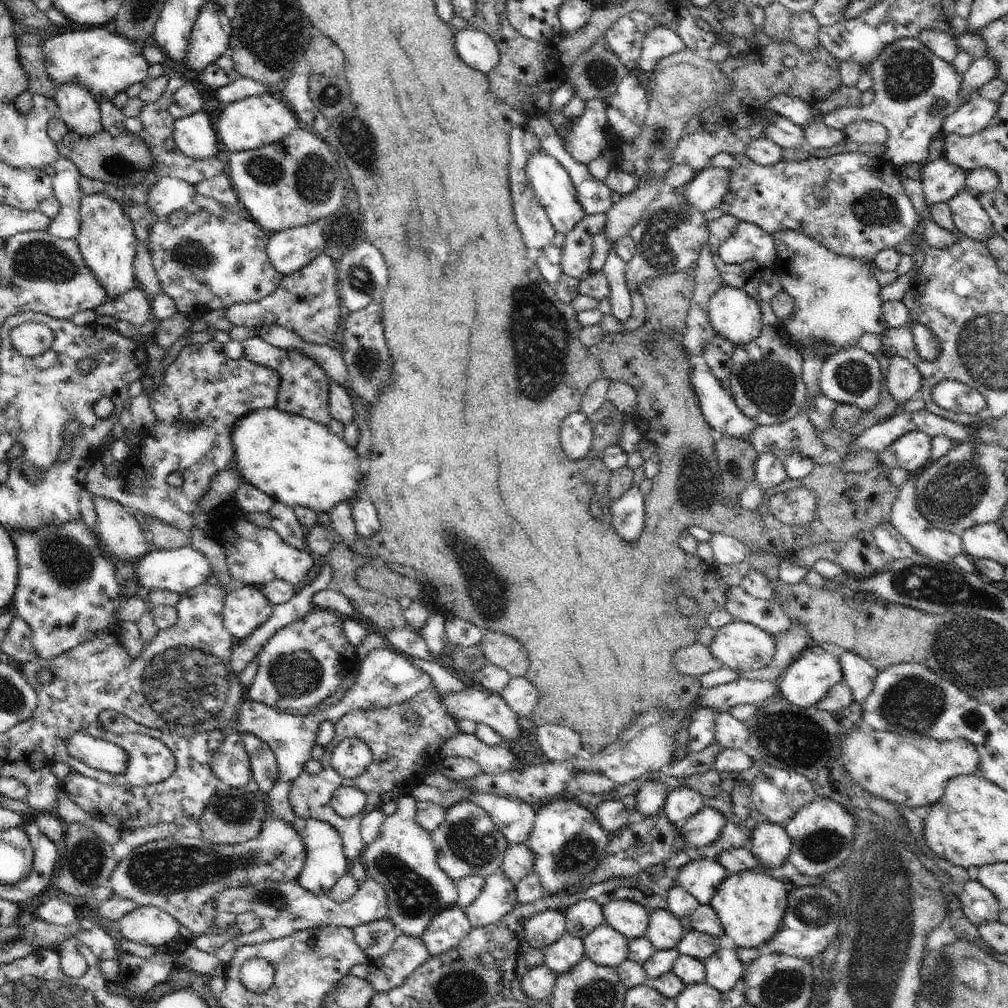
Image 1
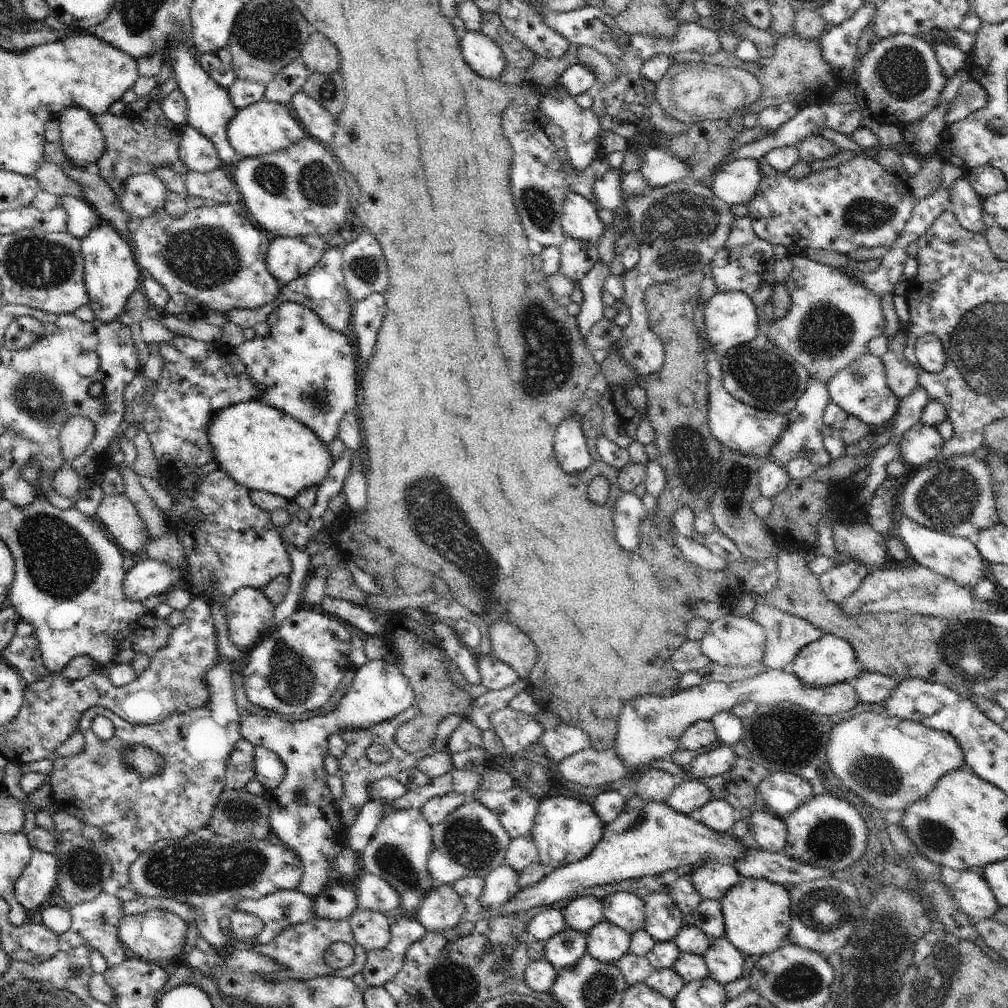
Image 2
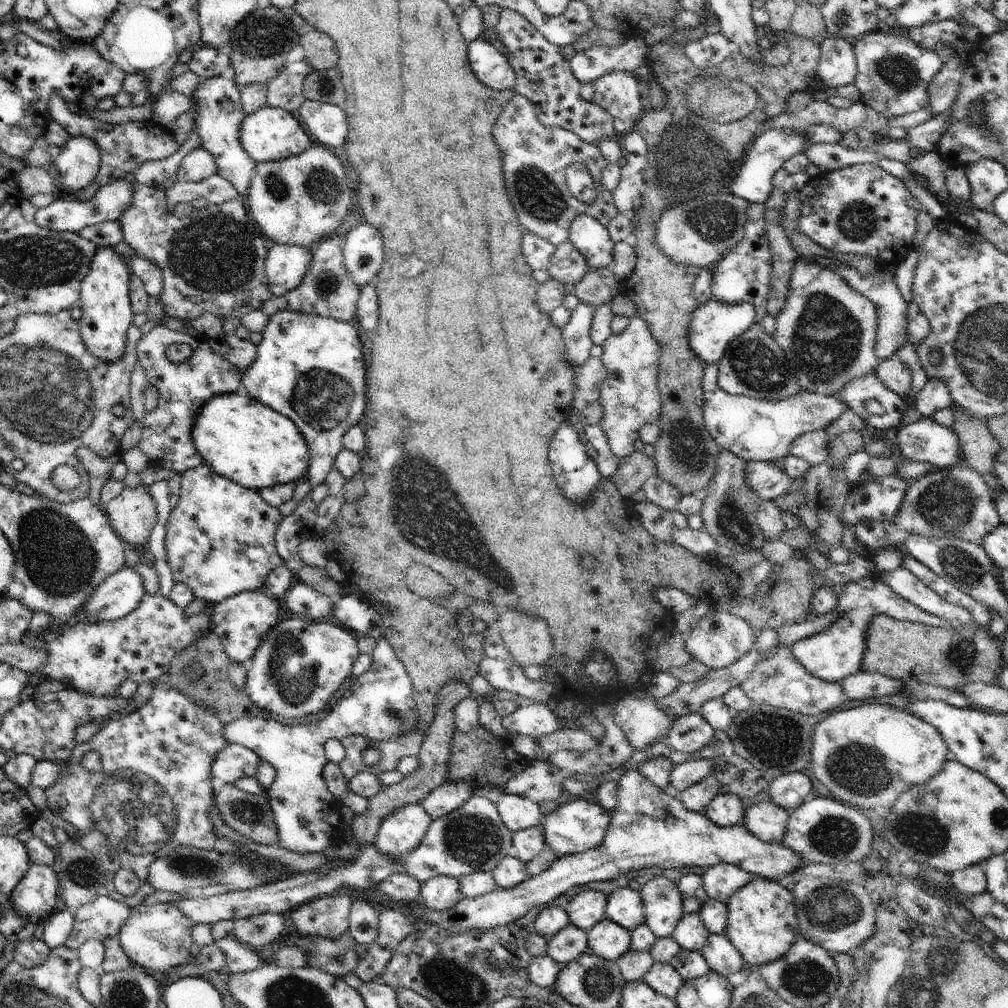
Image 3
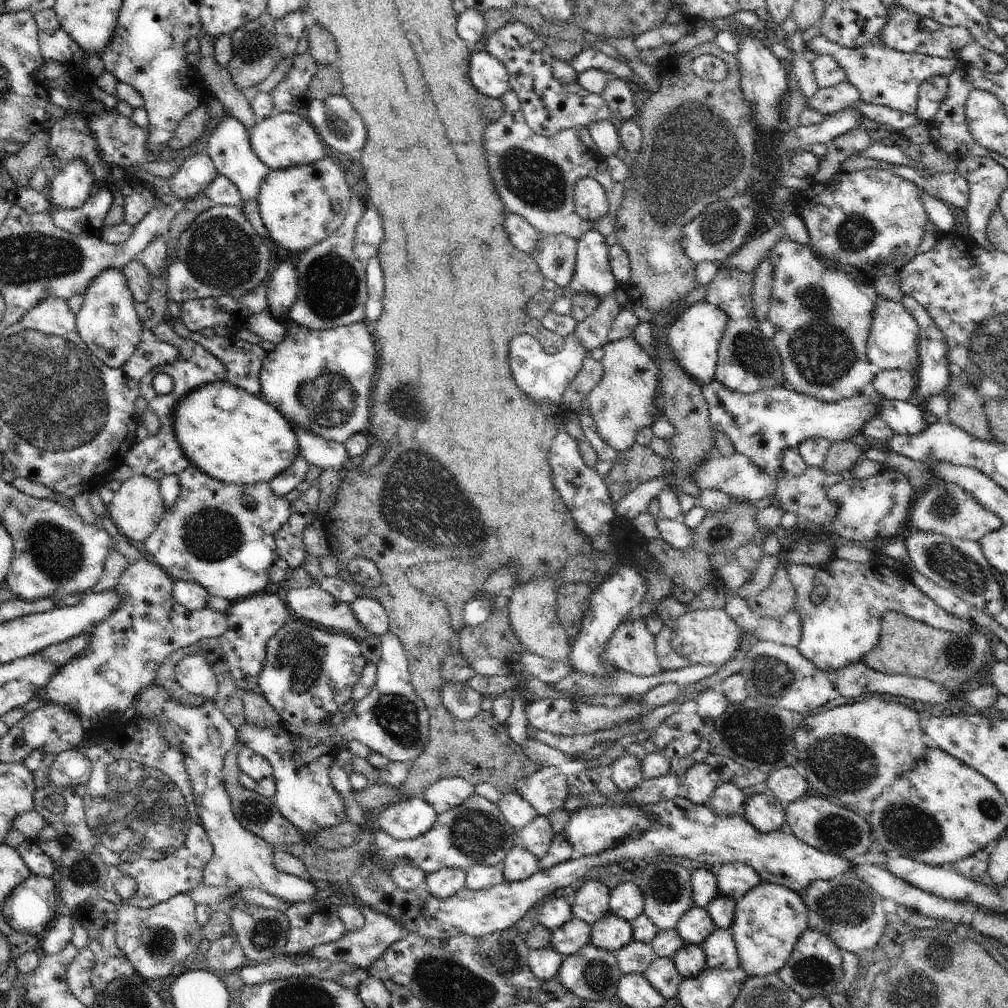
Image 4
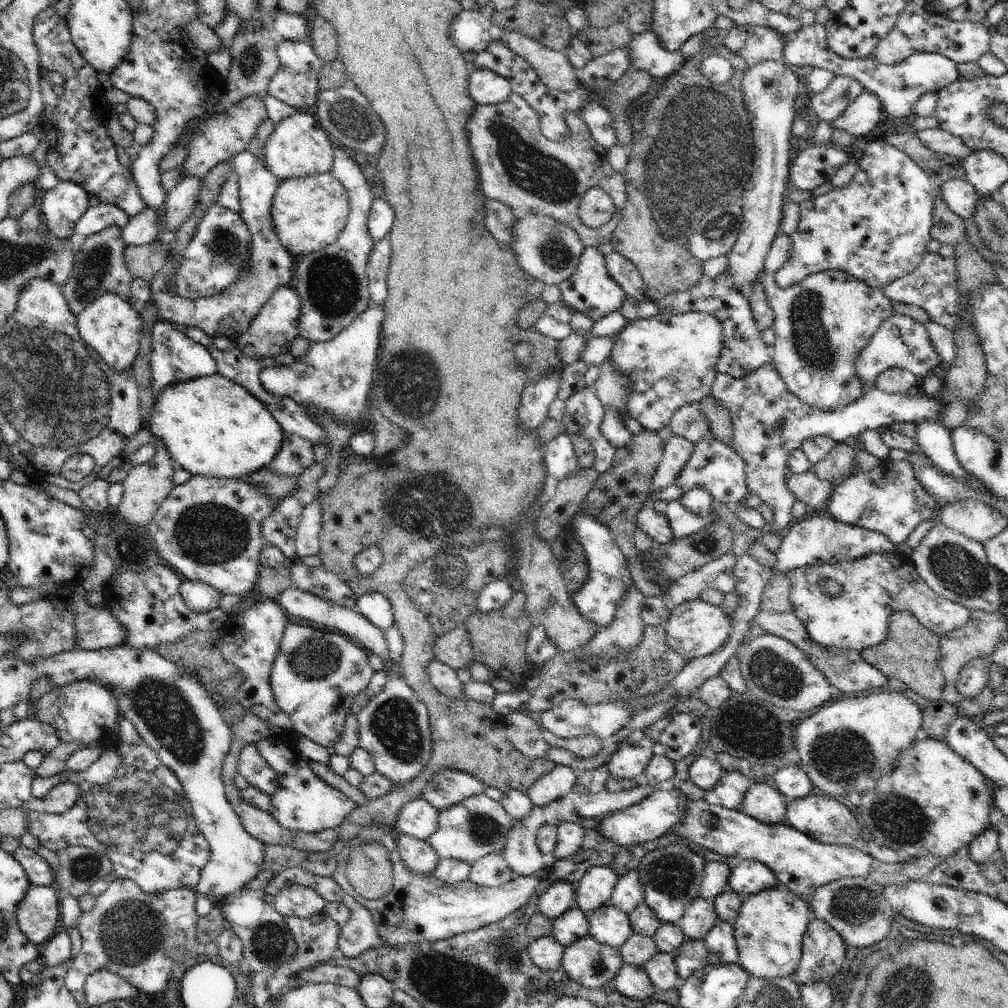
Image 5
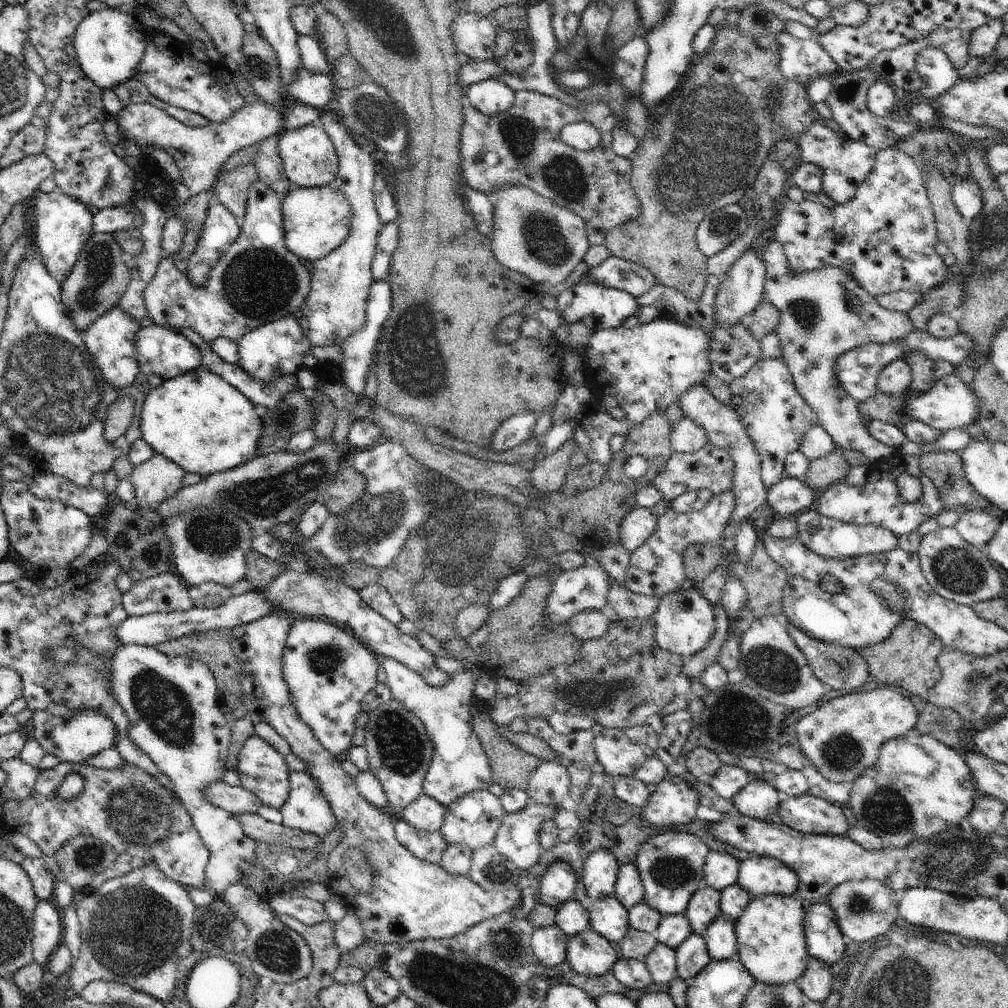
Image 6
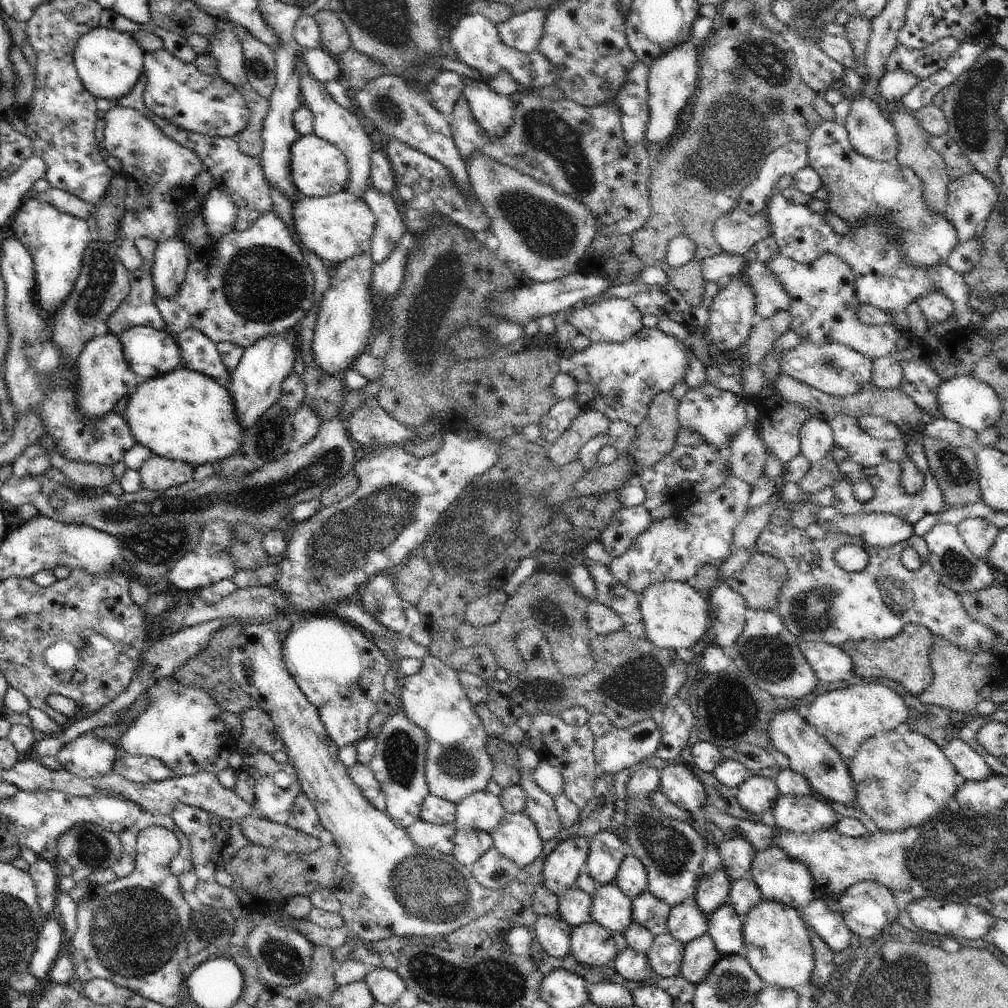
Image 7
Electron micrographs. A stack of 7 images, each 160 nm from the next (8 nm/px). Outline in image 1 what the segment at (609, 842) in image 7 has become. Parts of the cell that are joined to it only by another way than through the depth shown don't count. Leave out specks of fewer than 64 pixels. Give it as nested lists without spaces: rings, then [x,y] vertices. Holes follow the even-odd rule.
[[[592,899],[575,902],[565,910],[566,928],[571,935],[584,940],[597,926],[605,922],[603,906]]]

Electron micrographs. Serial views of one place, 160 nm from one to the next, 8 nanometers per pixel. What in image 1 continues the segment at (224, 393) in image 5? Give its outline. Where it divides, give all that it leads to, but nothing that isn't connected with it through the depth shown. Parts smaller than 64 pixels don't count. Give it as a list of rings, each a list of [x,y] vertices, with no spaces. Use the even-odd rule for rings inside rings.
[[[275,407],[266,410],[256,410],[252,414],[246,414],[244,418],[238,418],[238,422],[232,428],[232,444],[234,444],[234,458],[232,458],[232,461],[236,462],[235,470],[238,470],[238,474],[242,476],[242,482],[252,484],[252,486],[258,488],[258,490],[264,492],[267,496],[270,496],[276,503],[284,504],[290,509],[300,506],[300,508],[310,508],[310,510],[314,510],[317,514],[320,512],[329,513],[338,502],[348,500],[348,502],[353,503],[358,498],[358,495],[363,492],[363,487],[367,480],[366,466],[363,466],[362,458],[358,456],[355,448],[350,448],[344,442],[342,437],[332,434],[328,426],[324,426],[324,424],[319,424],[318,422],[314,422],[314,420],[309,420],[307,417],[302,417],[298,414],[280,411]]]

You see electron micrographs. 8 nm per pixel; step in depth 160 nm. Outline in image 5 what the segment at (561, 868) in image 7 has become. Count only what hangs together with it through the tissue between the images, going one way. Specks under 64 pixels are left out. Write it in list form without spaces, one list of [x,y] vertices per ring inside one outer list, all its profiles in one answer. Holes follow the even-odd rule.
[[[564,878],[552,882],[540,895],[538,911],[549,919],[557,919],[566,909],[572,908],[575,897],[572,888],[572,884]]]

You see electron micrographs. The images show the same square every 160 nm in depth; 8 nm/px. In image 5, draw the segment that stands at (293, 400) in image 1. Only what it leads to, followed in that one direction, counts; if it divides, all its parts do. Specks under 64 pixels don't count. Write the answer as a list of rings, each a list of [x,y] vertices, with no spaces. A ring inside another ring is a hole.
[[[384,306],[368,307],[355,321],[337,334],[331,341],[312,343],[304,357],[295,360],[291,365],[278,365],[259,372],[262,386],[272,394],[288,395],[298,404],[304,403],[307,409],[314,407],[321,411],[332,411],[339,423],[359,423],[371,412],[366,406],[366,400],[372,397],[372,387],[375,383],[374,362],[380,346],[380,326],[384,320]]]

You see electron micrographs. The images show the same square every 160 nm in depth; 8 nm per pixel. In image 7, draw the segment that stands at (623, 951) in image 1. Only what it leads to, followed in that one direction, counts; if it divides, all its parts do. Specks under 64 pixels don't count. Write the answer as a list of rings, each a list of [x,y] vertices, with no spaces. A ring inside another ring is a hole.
[[[614,882],[597,886],[591,917],[612,933],[623,933],[633,921],[633,900]]]

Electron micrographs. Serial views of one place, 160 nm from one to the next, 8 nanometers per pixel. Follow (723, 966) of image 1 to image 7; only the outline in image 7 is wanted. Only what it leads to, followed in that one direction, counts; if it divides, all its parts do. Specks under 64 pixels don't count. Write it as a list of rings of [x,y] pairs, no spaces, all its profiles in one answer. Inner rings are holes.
[[[726,902],[708,917],[707,933],[715,942],[716,950],[722,956],[742,952],[744,918],[733,909],[733,906]]]

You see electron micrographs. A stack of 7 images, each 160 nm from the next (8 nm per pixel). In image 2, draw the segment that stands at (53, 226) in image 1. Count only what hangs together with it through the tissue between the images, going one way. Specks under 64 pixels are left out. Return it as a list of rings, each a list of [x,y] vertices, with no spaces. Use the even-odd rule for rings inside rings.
[[[71,196],[59,197],[59,204],[67,210],[67,230],[82,240],[101,224],[97,212],[84,200]]]

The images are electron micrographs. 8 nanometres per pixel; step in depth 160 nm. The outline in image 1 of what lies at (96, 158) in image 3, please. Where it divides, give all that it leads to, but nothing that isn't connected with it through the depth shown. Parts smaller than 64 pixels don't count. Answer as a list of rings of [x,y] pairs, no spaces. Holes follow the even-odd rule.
[[[64,82],[53,100],[57,105],[57,116],[68,126],[69,132],[90,138],[102,129],[99,103],[82,84]]]

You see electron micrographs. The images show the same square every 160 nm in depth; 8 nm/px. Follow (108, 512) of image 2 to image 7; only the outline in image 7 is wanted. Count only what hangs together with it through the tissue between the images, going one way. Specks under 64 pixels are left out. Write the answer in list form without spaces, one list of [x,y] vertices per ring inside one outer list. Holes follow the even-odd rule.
[[[152,455],[140,467],[139,473],[143,488],[149,491],[163,491],[170,487],[180,486],[193,478],[196,466],[181,460],[167,459]]]

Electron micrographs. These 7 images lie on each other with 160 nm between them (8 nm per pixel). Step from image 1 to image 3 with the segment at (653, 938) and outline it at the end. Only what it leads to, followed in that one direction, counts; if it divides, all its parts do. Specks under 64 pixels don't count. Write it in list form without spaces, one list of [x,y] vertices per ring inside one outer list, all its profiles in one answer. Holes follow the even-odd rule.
[[[660,875],[651,878],[639,890],[643,898],[645,923],[657,938],[669,937],[684,916],[678,881]]]

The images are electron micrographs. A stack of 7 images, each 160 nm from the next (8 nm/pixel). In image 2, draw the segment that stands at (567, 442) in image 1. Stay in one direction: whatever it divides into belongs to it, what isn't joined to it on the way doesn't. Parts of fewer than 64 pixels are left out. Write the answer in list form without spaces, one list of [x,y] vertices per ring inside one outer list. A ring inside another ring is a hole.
[[[574,413],[564,418],[554,436],[554,454],[566,474],[582,475],[593,463],[581,427],[581,417]]]

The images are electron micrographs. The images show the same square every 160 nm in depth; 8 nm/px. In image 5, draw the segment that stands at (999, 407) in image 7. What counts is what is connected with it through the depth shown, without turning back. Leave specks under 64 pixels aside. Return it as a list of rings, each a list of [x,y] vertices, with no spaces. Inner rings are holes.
[[[773,362],[764,363],[753,373],[739,379],[717,373],[710,393],[728,409],[733,424],[731,447],[745,460],[749,490],[774,511],[774,523],[767,530],[776,535],[783,534],[792,525],[790,511],[797,498],[787,487],[787,460],[789,454],[800,449],[806,439],[826,435],[837,443],[856,443],[863,430],[884,430],[895,422],[923,423],[931,420],[940,423],[942,410],[948,404],[942,393],[934,397],[926,393],[909,396],[906,393],[890,394],[874,386],[841,411],[826,412],[800,400],[788,390]]]

